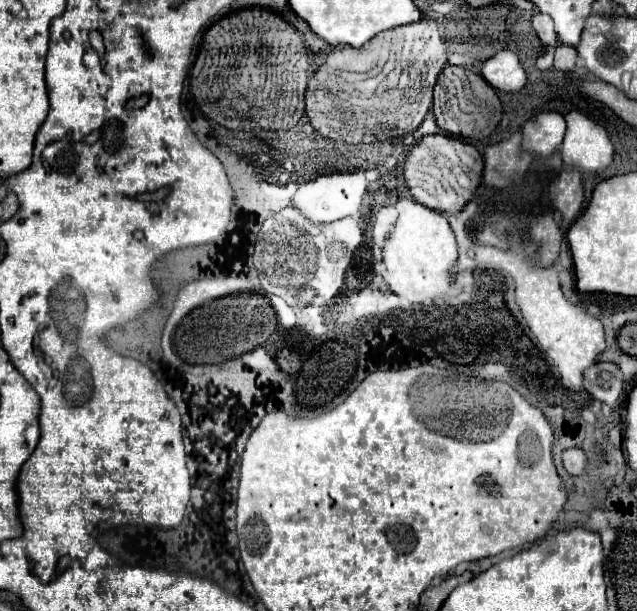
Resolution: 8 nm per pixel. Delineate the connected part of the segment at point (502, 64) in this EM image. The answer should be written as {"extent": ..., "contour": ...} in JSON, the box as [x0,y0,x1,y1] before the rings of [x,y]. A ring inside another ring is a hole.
{"extent":[482,51,526,91],"contour":[[[500,51],[492,59],[482,63],[482,77],[500,91],[520,91],[526,83],[526,73],[518,61],[518,55],[512,51]]]}

